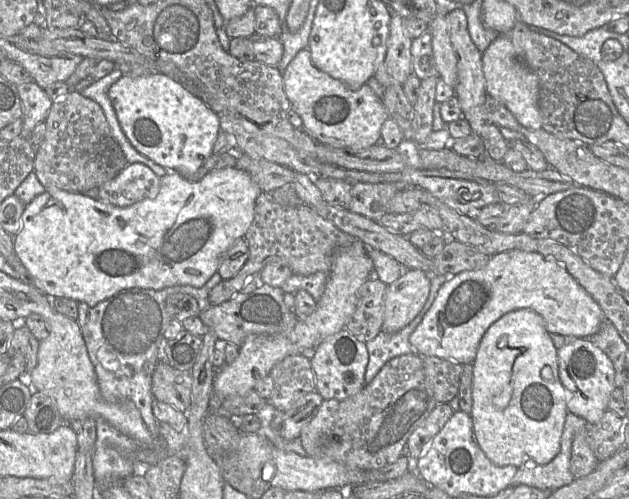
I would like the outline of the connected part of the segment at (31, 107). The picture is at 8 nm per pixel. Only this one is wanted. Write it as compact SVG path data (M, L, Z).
M34 81L16 86L22 103L23 127L21 136L29 141L34 127L47 118L53 102L45 90Z

